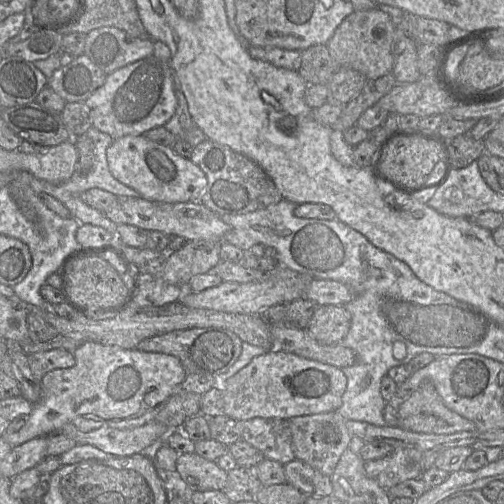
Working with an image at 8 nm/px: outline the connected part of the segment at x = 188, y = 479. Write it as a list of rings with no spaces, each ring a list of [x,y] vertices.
[[[195,452],[179,454],[176,471],[189,493],[196,491],[223,491],[227,472],[215,461],[205,459]]]

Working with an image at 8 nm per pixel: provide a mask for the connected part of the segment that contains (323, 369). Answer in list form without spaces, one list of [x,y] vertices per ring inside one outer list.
[[[270,349],[219,384],[226,416],[237,421],[255,417],[290,419],[336,411],[342,404],[347,378],[342,369],[333,365]]]

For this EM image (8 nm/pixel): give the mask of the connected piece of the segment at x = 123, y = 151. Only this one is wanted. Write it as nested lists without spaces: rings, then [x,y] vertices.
[[[127,135],[114,139],[106,150],[106,157],[112,176],[148,201],[163,203],[199,201],[207,186],[205,174],[190,159],[175,154],[171,147],[157,144],[144,135]]]

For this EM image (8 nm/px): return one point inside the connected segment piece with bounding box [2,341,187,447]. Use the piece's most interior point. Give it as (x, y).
(108, 386)

